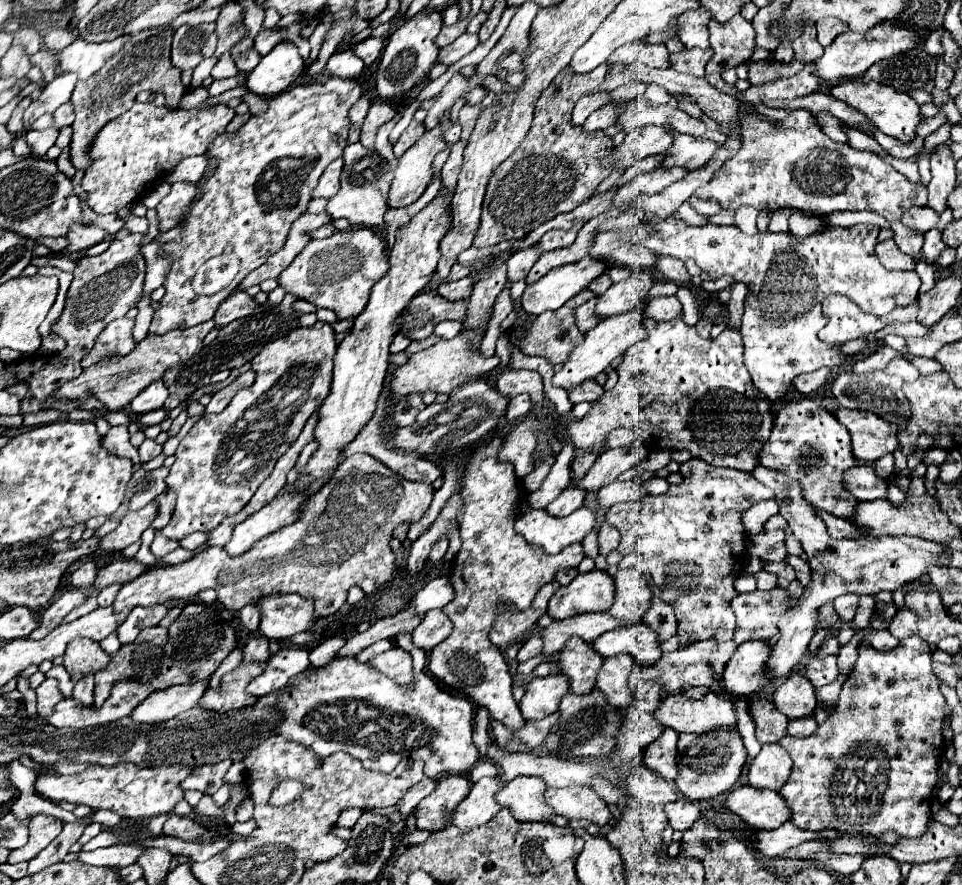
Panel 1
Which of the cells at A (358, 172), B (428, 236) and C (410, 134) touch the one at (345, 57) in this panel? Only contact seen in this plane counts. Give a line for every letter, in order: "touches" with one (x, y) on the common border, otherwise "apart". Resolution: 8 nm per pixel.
A: apart
B: apart
C: apart

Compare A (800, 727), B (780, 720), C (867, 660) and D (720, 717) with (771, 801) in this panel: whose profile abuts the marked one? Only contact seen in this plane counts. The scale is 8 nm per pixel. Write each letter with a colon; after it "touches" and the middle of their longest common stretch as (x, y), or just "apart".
A: apart
B: apart
C: touches (787, 804)
D: apart

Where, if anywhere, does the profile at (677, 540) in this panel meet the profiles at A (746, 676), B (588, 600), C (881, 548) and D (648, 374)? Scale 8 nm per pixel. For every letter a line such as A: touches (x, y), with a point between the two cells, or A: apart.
A: touches (725, 665)
B: apart
C: touches (763, 484)
D: touches (721, 466)

